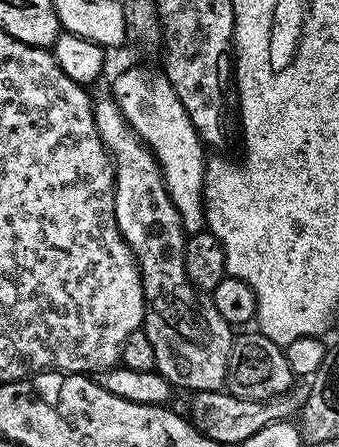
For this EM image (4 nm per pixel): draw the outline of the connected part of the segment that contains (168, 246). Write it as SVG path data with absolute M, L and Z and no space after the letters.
M106 95L106 97L93 98L94 103L94 118L96 119L96 127L100 135L104 147L110 153L114 163L114 198L116 199L116 223L120 235L128 243L128 247L134 253L135 259L138 261L138 270L142 276L142 290L144 291L144 299L146 300L146 319L144 322L144 332L148 335L148 343L152 343L152 351L156 351L155 370L164 375L164 379L170 381L171 386L182 389L190 389L194 393L213 393L221 390L226 384L226 368L228 367L228 359L230 358L230 348L236 336L235 330L231 325L224 320L220 315L220 311L216 311L216 303L213 296L209 293L203 293L202 290L197 289L195 285L190 282L184 267L184 247L186 246L187 231L180 223L180 215L176 211L176 207L172 203L172 199L166 190L166 184L162 178L162 168L158 165L158 160L154 158L153 153L150 152L149 147L138 138L138 133L126 122L126 116L120 111L120 107L114 102L113 96Z

